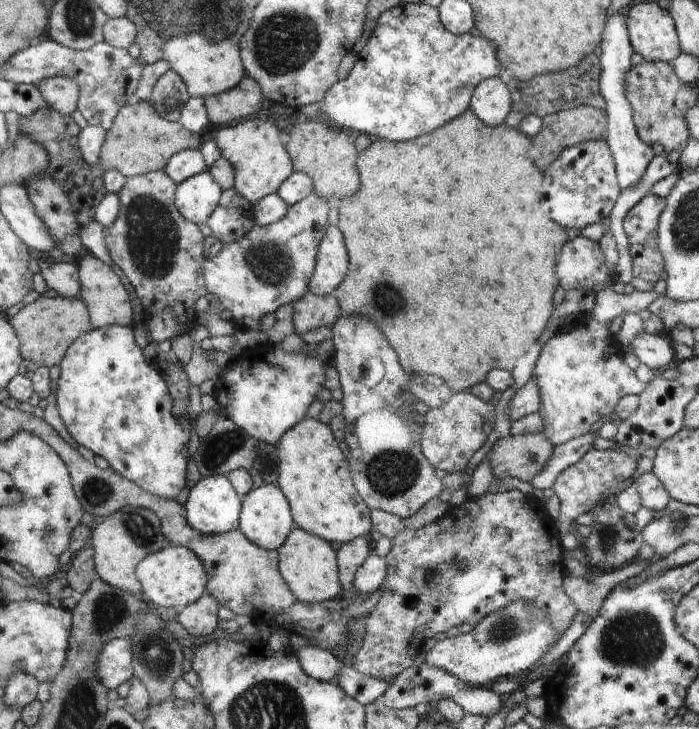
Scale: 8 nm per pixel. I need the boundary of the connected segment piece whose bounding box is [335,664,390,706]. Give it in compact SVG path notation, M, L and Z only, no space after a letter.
M344 664L335 682L349 696L365 706L380 700L390 686L383 680L358 672L351 664Z

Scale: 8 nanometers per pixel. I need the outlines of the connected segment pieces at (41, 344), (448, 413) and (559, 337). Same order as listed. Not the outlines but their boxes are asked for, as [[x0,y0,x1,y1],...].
[[10,294,94,368],[419,391,500,473],[534,282,661,445]]

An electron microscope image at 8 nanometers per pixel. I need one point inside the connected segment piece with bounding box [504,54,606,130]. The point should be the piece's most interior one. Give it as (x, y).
(580, 85)

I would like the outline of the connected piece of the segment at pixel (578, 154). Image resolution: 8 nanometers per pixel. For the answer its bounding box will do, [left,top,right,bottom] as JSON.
[544,139,620,228]

